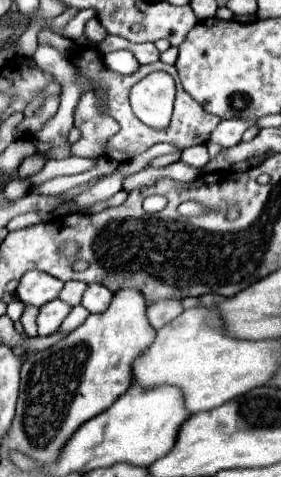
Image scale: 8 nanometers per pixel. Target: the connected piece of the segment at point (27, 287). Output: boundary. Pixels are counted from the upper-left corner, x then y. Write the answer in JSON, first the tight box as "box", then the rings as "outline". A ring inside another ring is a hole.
{"box":[16,270,64,306],"outline":[[[30,270],[20,280],[16,292],[22,302],[32,304],[32,306],[42,306],[58,298],[62,286],[64,282],[60,282],[58,278],[52,278],[50,274],[44,274],[42,270]]]}

